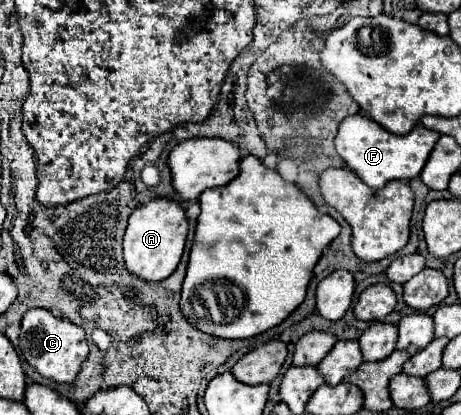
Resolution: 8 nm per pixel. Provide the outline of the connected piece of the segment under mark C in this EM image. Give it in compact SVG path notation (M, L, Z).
M31 308L25 312L25 316L21 320L19 346L21 346L23 360L29 362L39 374L43 374L45 378L51 378L55 382L73 382L75 376L79 374L81 364L85 362L85 358L89 354L83 328L73 322L53 316L45 308Z

